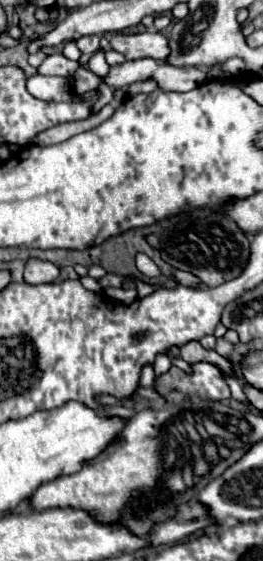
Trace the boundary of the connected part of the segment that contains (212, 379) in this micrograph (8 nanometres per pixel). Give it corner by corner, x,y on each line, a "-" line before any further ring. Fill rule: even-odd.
207,361
193,363
191,373
185,373
183,369
171,365
167,373
155,377
153,387
169,405
181,405
195,397
213,401
223,401
231,397
225,375
217,365

